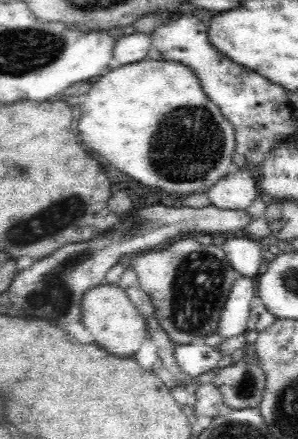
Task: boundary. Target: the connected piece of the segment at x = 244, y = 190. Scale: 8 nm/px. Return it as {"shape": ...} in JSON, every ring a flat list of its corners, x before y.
{"shape":[[233,169,207,189,206,194,210,204,218,209,242,211,261,196,257,185,250,172]]}

